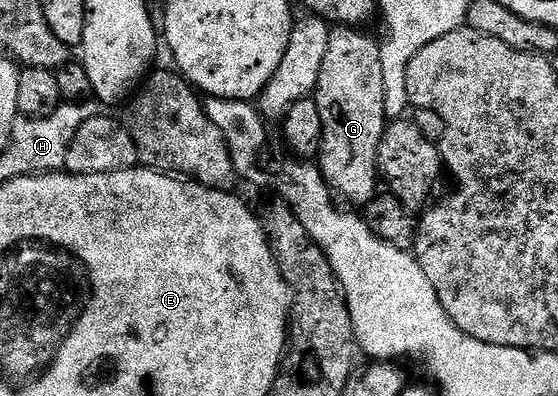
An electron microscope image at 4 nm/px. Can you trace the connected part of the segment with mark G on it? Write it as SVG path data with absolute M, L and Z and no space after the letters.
M340 25L330 37L330 49L322 60L322 73L318 73L318 85L314 98L321 114L321 137L318 166L329 186L337 196L345 195L352 203L367 205L376 198L378 168L380 166L380 142L390 116L386 109L386 81L382 77L382 53L380 43L352 25Z

